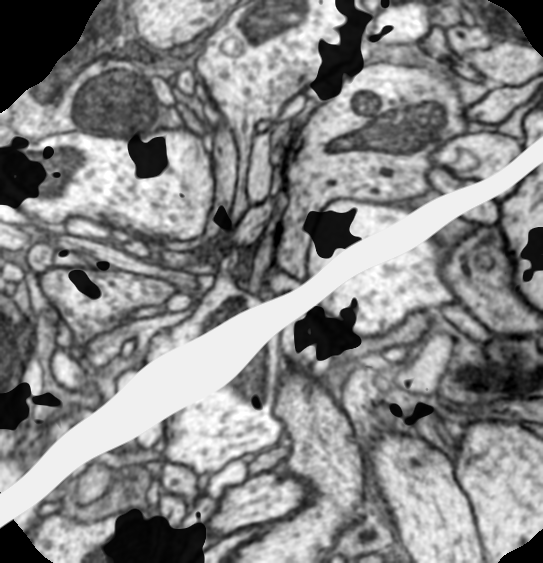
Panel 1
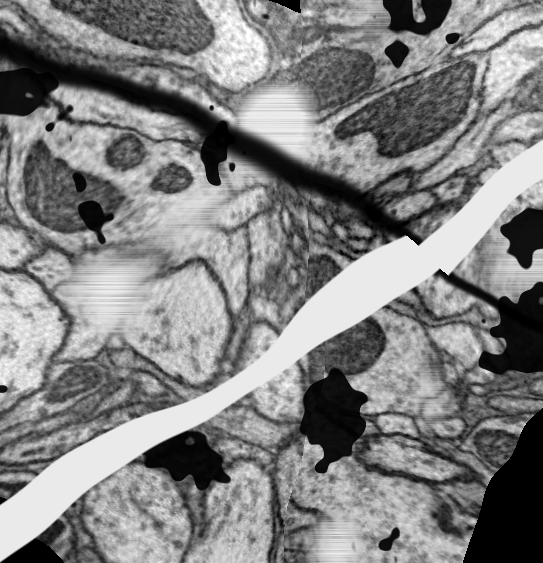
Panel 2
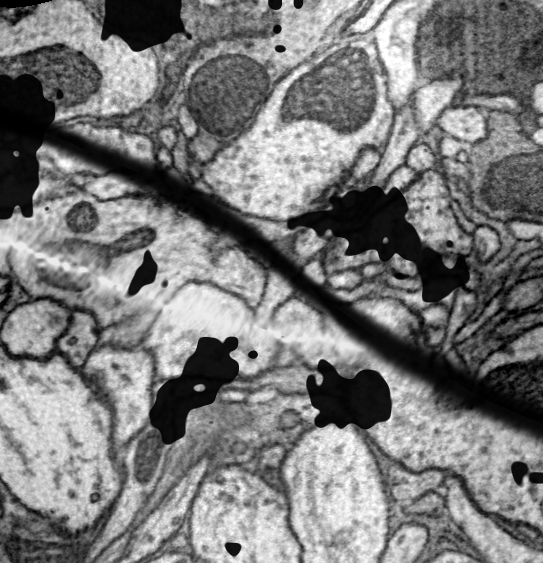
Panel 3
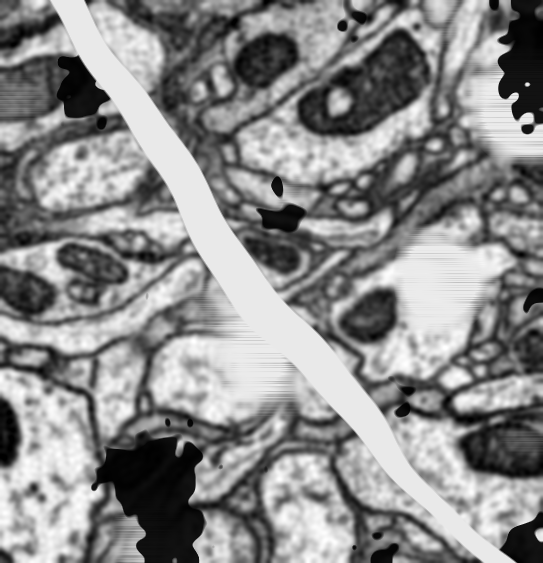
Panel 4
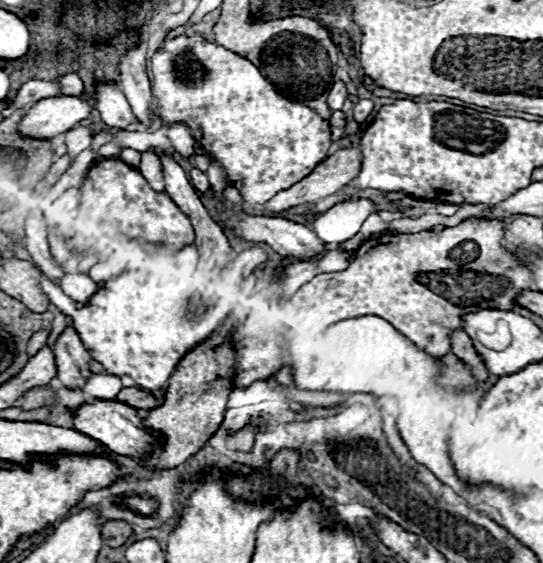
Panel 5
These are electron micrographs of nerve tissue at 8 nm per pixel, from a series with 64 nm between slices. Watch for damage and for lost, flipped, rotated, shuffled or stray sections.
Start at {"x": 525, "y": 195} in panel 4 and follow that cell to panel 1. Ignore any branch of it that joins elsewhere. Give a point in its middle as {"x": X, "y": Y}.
{"x": 63, "y": 368}

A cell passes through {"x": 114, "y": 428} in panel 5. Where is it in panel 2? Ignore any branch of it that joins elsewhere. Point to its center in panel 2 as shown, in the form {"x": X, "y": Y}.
{"x": 404, "y": 455}

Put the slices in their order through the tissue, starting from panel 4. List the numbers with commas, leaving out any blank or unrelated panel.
4, 2, 3, 1, 5

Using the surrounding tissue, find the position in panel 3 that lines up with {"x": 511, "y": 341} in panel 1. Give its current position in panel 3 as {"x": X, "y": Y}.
{"x": 141, "y": 443}

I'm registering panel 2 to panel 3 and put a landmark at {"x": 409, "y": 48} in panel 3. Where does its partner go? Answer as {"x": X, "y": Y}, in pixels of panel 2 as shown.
{"x": 511, "y": 79}

